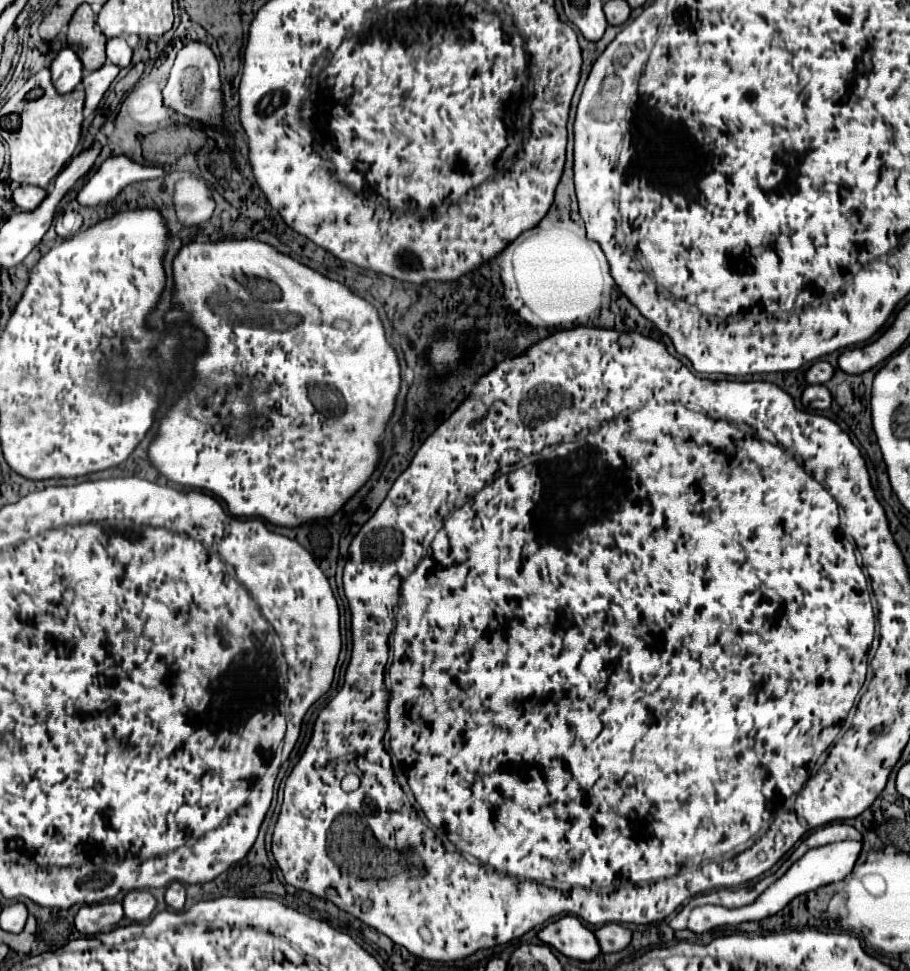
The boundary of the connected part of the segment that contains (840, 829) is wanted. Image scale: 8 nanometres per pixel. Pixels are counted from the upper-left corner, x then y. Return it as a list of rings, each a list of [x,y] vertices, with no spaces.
[[[833,822],[833,824],[827,824],[823,828],[813,830],[803,842],[809,848],[817,848],[817,846],[825,846],[825,844],[841,842],[841,840],[861,840],[861,832],[851,824]]]

